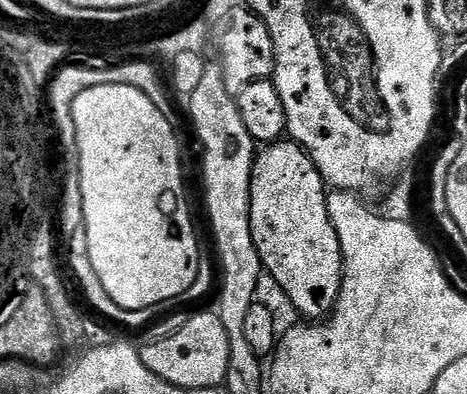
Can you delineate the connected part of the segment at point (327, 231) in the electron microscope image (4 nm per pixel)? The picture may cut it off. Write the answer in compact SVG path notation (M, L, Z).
M288 138L269 142L256 153L253 172L250 175L250 228L254 236L264 271L285 291L287 299L293 303L298 317L309 322L317 322L332 312L341 289L343 258L335 226L327 214L328 198L325 179L319 174L315 162L309 155Z

